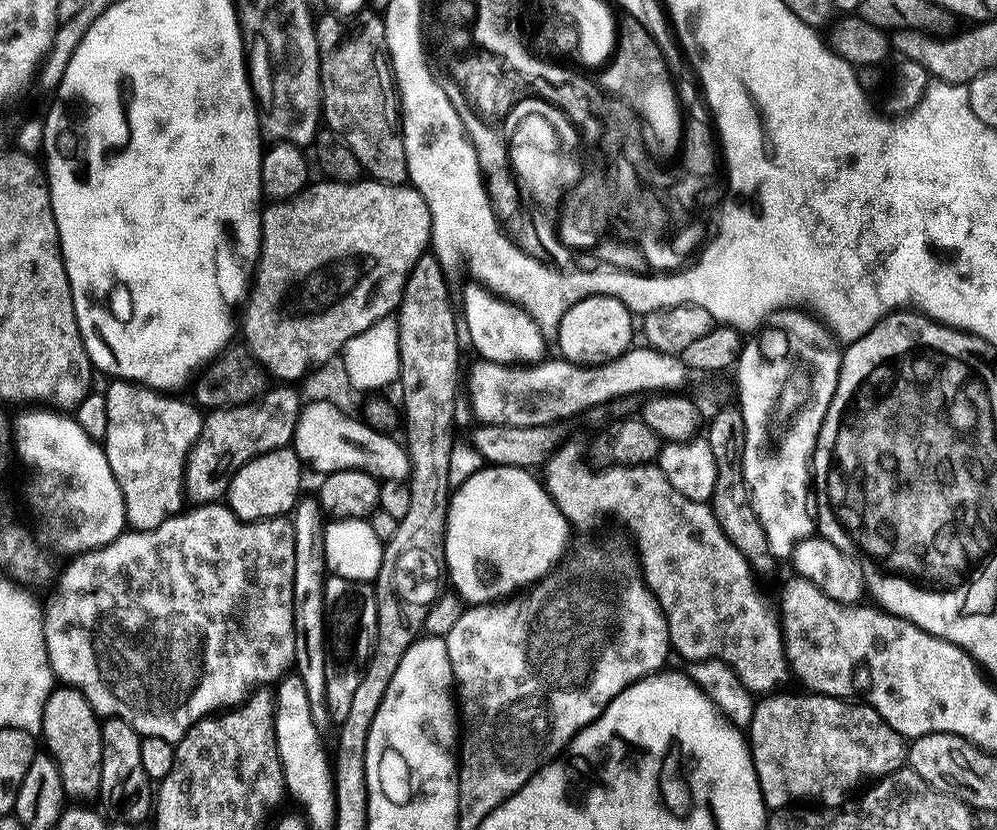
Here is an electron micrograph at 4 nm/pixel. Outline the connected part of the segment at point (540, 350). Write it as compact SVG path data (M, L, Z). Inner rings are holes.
M473 282L464 288L464 312L462 308L462 324L468 327L468 336L476 347L476 356L481 360L493 360L495 364L507 364L509 366L527 366L545 359L544 343L546 337L539 326L530 318L530 314L520 305L497 295L492 289L480 282Z

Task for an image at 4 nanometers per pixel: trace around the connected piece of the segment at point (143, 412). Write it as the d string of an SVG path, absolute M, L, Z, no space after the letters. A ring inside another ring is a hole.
M113 379L109 384L108 392L103 393L106 434L102 447L121 487L127 527L138 532L154 530L185 507L185 469L204 426L204 416L187 399L175 400L175 395L126 380Z

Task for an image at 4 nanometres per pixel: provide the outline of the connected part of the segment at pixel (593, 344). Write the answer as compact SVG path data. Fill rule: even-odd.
M588 296L572 304L562 318L554 337L560 343L559 355L574 364L591 366L605 364L608 360L617 360L623 352L633 347L632 340L633 313L622 301L613 296Z

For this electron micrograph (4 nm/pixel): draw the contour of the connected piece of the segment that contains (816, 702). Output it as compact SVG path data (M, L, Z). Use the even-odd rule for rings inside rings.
M806 694L808 696L800 699L780 695L769 695L753 707L752 723L746 732L765 809L786 808L793 802L840 806L855 784L889 776L905 767L908 758L905 737L898 735L872 708L871 703L847 704L847 699L819 694Z

